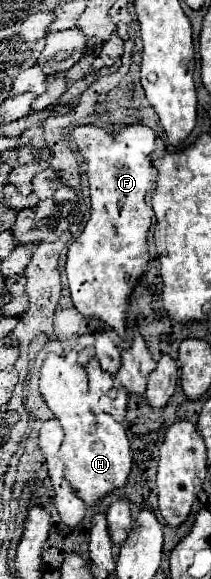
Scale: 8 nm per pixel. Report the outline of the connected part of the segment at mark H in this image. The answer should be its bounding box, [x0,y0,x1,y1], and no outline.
[39,353,133,505]

